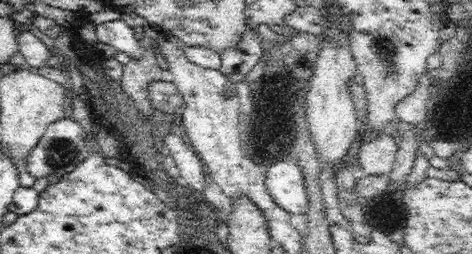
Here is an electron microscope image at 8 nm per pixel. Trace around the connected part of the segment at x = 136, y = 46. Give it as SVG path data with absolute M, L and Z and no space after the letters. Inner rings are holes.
M123 20L101 23L96 31L99 42L112 46L117 52L125 53L131 59L143 58L142 42L135 38L134 29Z

